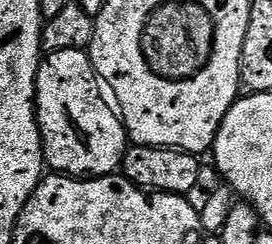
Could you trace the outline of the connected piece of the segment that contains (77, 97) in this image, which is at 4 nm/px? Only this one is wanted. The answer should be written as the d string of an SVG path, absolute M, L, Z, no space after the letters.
M50 51L42 58L41 68L37 70L35 97L41 148L45 151L45 166L50 172L70 177L96 177L114 174L120 168L121 159L127 150L125 124L121 122L120 114L111 106L110 100L101 96L100 90L97 72L85 51Z

